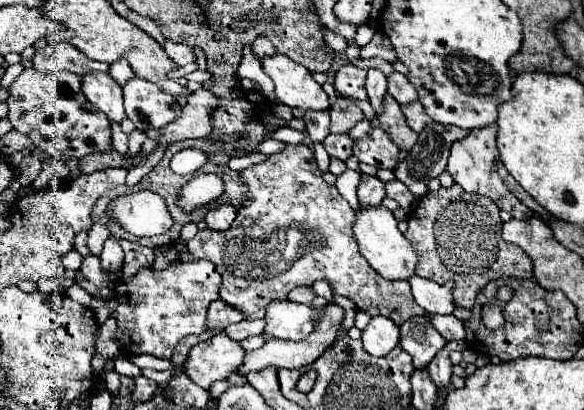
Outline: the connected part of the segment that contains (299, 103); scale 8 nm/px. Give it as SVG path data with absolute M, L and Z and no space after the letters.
M275 54L261 60L263 72L275 82L275 94L279 102L291 108L307 110L329 110L329 96L313 80L311 72L287 56Z

